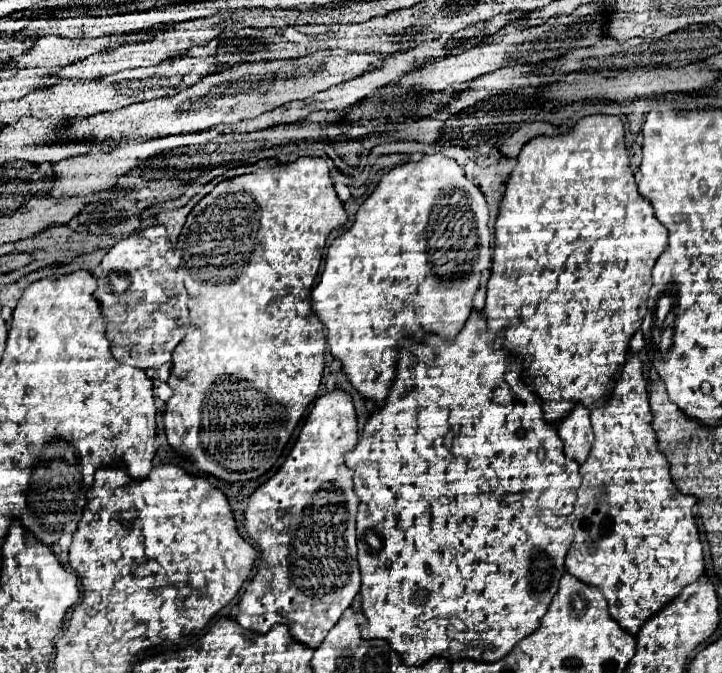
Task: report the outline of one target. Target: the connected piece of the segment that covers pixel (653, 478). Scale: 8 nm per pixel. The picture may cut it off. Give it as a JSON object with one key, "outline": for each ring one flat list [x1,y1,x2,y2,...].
{"outline":[[632,356,620,380,614,386,612,398,592,410,594,444,588,460,580,466,582,486,574,504,574,542,566,556,566,572,588,586,598,586,608,602,608,614,632,636,638,634,646,618,660,612,668,602,678,598,682,590,704,574,702,542,694,518,694,496,678,492,670,478,670,464,658,450,658,440,652,430,652,412,648,406,648,382,642,376,642,362]]}

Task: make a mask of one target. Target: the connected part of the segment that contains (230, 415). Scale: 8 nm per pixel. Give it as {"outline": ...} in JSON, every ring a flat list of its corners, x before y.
{"outline":[[298,158,296,162,292,162,288,166,276,166,270,170,260,170,254,174,224,180,224,182,216,184,216,188,206,198,202,198,194,206,194,210,188,214,188,220,182,228,182,234,180,234,180,240,176,246,176,254,178,254,180,268,184,274,184,284,186,284,186,290,190,296,188,310,190,310,192,320,200,320,200,326,194,326,192,332,186,334,186,338,176,346,176,350,172,354,172,370,170,370,170,380,168,380,168,386,172,388,172,396,166,402,164,430,166,430,166,438,168,438,168,444,172,446,172,450,182,454,184,458,192,460,200,472,214,476,214,474,218,474,218,470,226,470,226,466,230,466,232,478,236,482,238,482,238,468,246,470,246,474,250,474,250,480,264,476,268,470,272,470,278,464,278,458,282,456,284,448,288,446,298,422,306,414,312,400,318,396,320,380,322,380,322,372,324,372,326,334,324,334,322,322,318,322,316,314,312,312,310,292,312,292,330,232,340,230,346,222,348,222,348,218,346,218,344,206,334,192,328,164,322,158]]}

